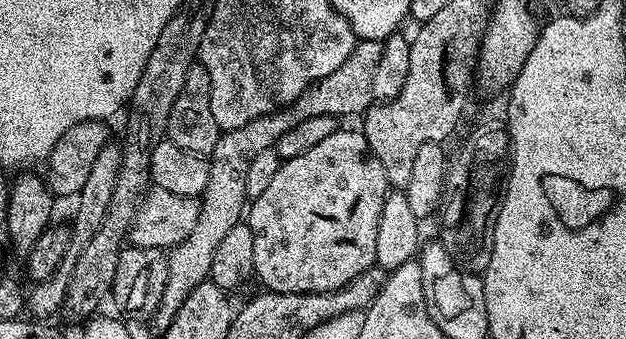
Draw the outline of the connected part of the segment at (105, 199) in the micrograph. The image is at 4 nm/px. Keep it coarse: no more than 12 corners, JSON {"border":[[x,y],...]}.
{"border":[[109,142],[81,186],[61,266],[29,292],[43,322],[63,312],[81,250],[113,202],[122,147]]}

